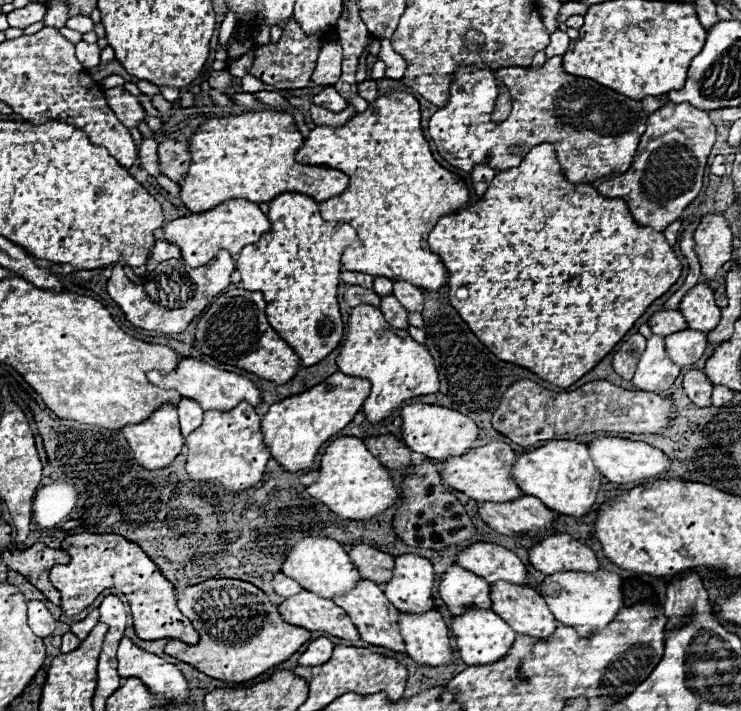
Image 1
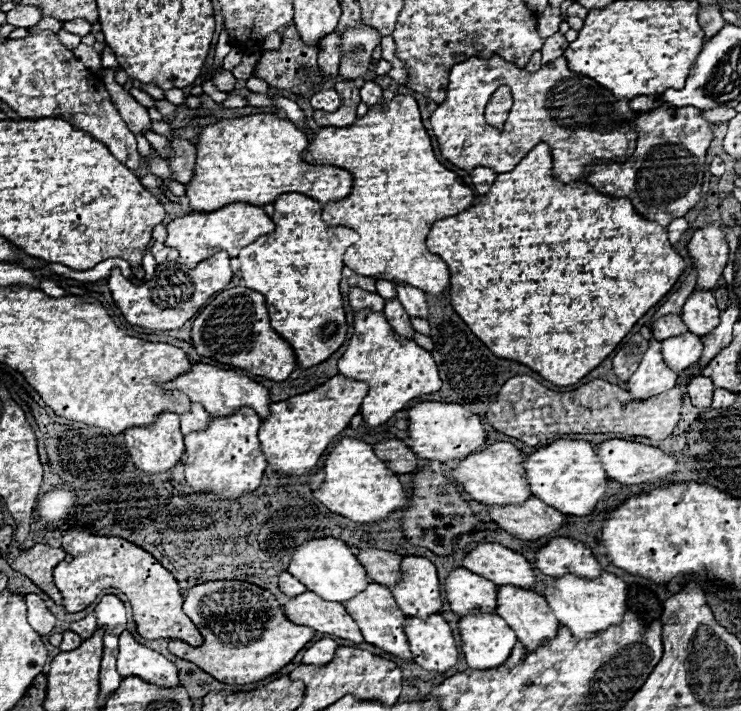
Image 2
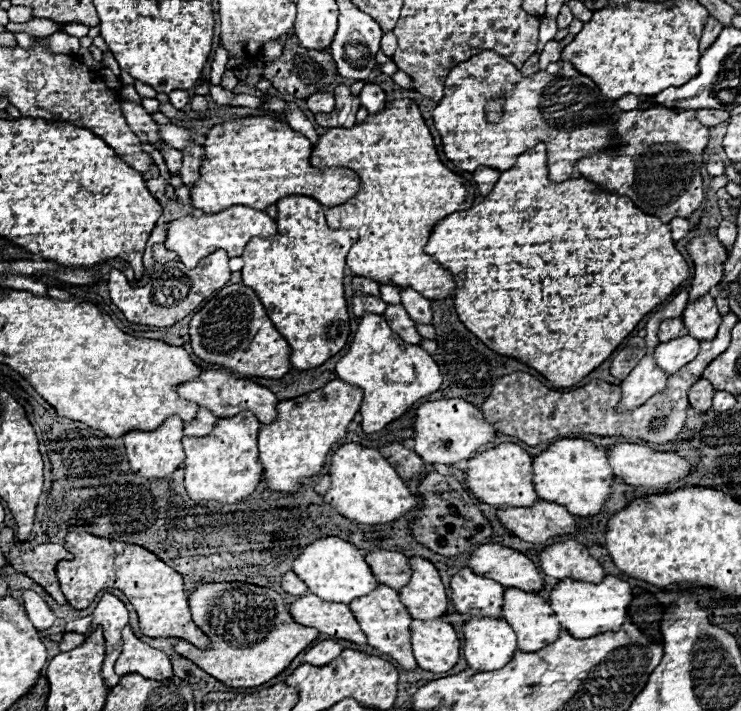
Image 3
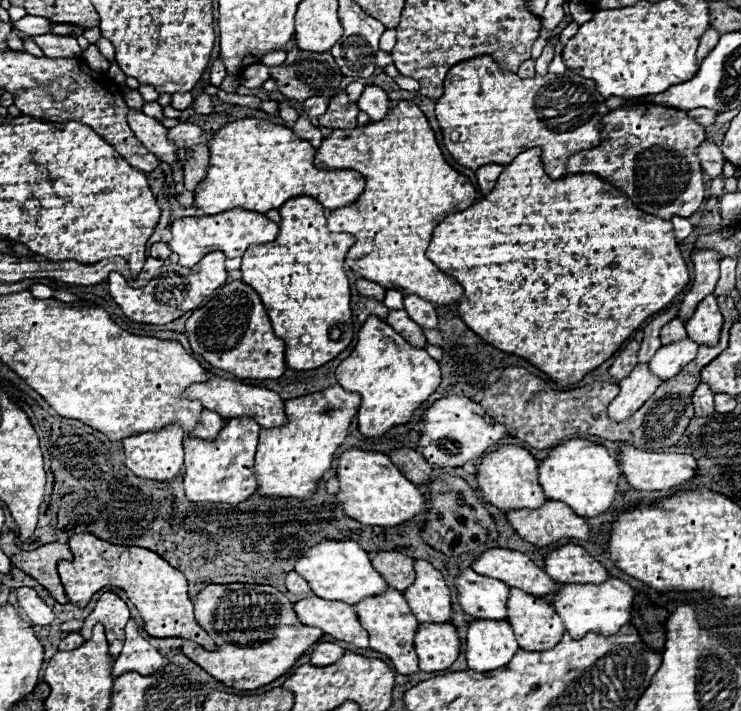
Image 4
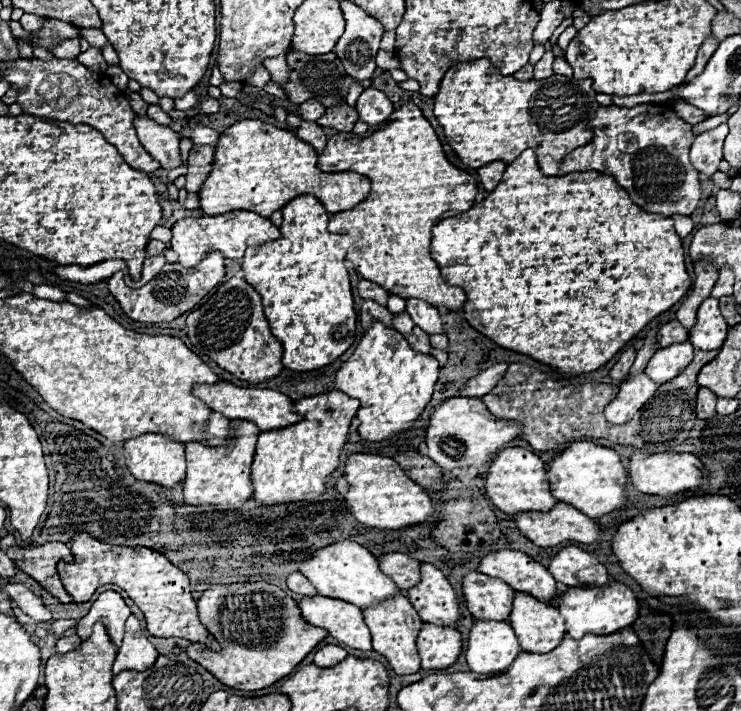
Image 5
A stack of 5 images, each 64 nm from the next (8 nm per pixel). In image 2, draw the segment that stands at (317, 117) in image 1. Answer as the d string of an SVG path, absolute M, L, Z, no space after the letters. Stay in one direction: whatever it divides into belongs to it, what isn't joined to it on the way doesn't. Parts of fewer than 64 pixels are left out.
M342 104L336 112L314 110L312 118L318 126L350 126L356 120L356 104Z

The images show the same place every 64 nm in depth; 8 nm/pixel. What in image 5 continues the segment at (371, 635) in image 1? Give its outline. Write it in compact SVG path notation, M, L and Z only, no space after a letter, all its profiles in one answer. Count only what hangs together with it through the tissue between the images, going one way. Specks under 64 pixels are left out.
M398 594L398 596L392 596L390 600L370 604L366 608L362 608L362 612L364 612L362 616L366 620L366 626L370 628L370 634L372 634L372 648L378 654L382 654L384 658L388 658L388 662L396 674L416 674L420 670L416 636L424 624L422 624L422 620L418 620L418 612L414 612L408 598Z

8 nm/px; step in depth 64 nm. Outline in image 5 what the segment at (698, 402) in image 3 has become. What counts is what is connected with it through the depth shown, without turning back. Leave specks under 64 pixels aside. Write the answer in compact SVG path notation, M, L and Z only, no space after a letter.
M700 388L696 396L696 414L700 420L708 420L716 414L716 394L708 388Z

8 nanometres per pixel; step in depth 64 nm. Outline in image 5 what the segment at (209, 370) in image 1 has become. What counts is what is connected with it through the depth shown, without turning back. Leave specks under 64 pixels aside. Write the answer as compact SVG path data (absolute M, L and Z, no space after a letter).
M220 380L216 384L198 384L192 388L192 396L200 398L208 408L214 412L220 412L222 416L230 420L250 420L254 422L262 432L266 430L276 430L276 428L286 428L290 424L296 424L300 416L292 412L292 400L286 398L280 392L266 390L266 388L242 388L232 382Z

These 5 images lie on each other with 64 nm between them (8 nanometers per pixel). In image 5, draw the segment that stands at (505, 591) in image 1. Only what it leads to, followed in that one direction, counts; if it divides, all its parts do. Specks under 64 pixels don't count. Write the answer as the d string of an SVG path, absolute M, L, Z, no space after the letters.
M514 592L510 624L520 646L526 652L536 654L554 650L566 634L560 612L554 606L534 600L534 596L526 596L524 592Z

